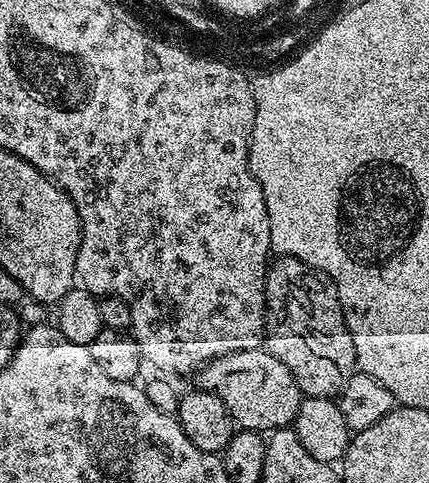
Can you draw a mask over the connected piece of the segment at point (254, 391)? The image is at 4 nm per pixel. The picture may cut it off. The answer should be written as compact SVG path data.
M267 349L239 351L211 359L195 372L195 386L206 393L214 393L226 405L233 424L245 431L271 433L288 429L295 424L302 402L302 392L294 373L278 361Z

